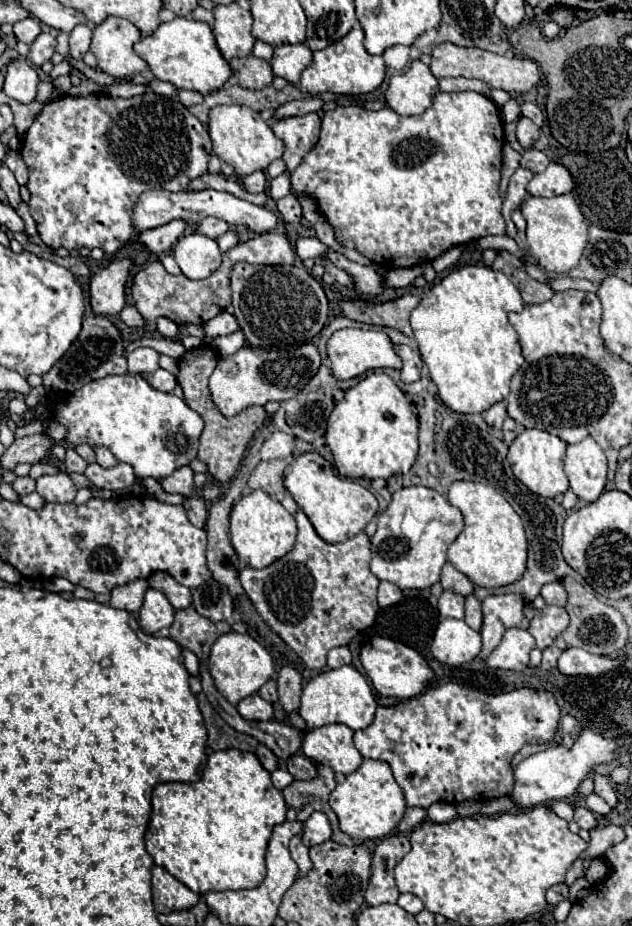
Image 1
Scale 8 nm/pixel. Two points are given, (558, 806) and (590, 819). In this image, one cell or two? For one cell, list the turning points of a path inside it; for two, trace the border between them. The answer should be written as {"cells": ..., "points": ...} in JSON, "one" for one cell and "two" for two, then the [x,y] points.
{"cells":"two","points":[[574,808],[573,821],[576,823],[576,826],[580,827],[580,829]]}

